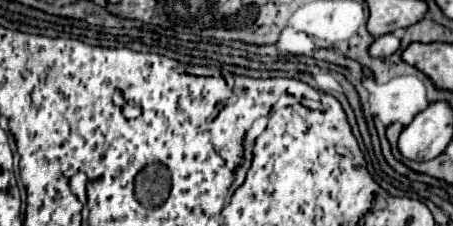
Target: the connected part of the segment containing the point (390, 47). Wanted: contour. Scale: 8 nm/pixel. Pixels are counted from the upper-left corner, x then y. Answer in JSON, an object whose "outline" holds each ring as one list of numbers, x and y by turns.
{"outline":[[388,33,384,37,378,37,372,43,372,55,374,57,388,57,392,53,396,53,400,49,400,37,396,37,394,33]]}

